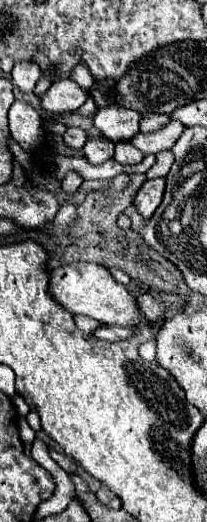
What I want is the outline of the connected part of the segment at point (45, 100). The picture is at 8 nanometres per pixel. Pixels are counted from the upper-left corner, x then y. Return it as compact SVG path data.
M62 78L52 82L52 86L38 100L40 108L48 114L70 114L84 104L86 92L74 80Z

